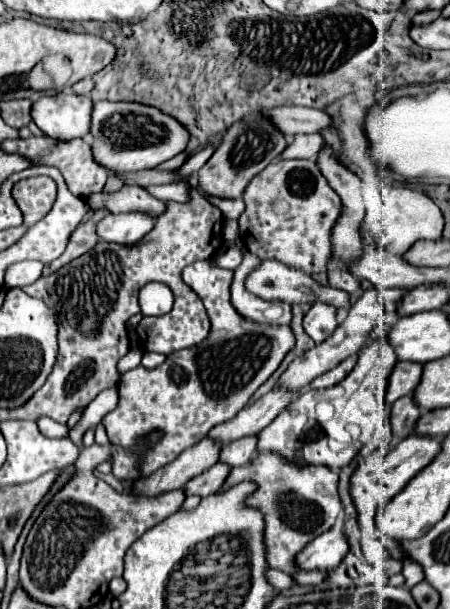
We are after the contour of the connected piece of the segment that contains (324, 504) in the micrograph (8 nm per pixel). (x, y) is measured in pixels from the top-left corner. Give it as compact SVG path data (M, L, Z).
M260 454L250 464L232 468L224 486L234 486L234 482L254 480L258 490L248 498L250 506L258 506L264 512L266 520L266 548L268 562L272 568L278 568L294 578L300 586L318 586L328 578L330 570L302 570L294 564L298 552L304 550L308 542L316 536L330 530L336 522L336 516L342 510L338 496L338 474L326 466L304 466L298 468L292 462L286 462L278 454Z

